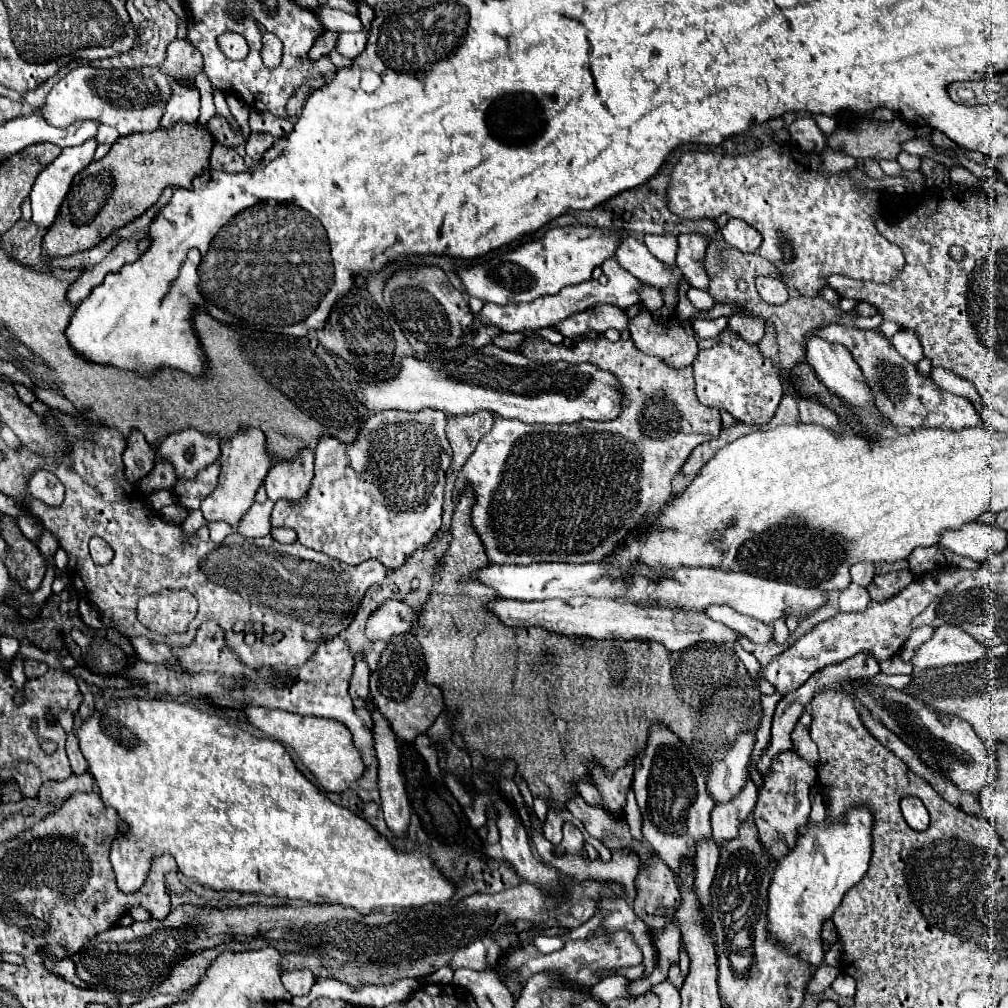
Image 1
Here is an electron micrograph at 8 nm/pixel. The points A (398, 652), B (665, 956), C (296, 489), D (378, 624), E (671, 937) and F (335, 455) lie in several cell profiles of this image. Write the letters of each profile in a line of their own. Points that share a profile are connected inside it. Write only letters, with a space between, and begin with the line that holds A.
A
B E
C
D
F

